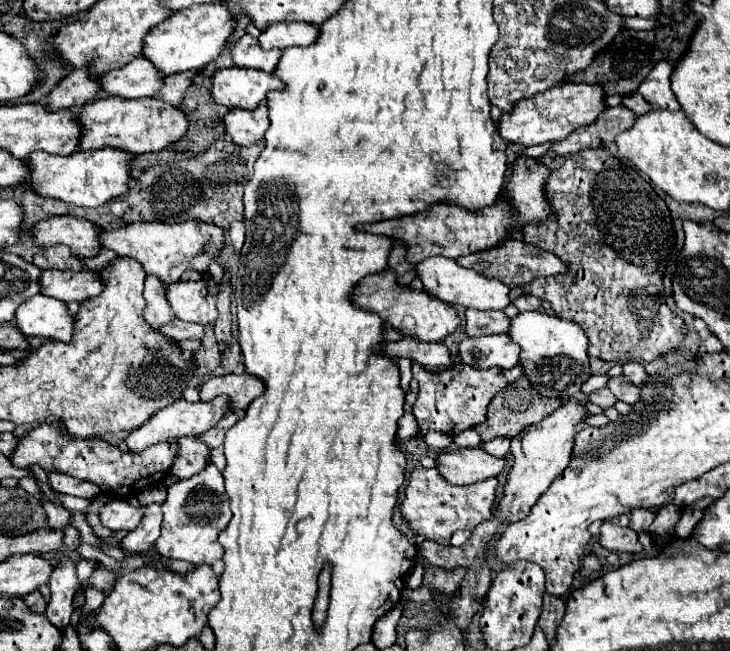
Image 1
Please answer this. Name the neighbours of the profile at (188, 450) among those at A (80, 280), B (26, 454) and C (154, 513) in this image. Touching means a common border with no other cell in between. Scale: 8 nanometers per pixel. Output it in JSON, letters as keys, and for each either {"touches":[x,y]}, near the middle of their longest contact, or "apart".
{"A":"apart","B":{"touches":[173,459]},"C":"apart"}

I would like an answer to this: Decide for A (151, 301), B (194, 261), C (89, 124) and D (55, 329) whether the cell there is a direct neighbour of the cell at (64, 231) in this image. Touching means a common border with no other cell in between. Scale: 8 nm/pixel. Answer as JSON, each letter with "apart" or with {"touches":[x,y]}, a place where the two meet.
{"A":"apart","B":{"touches":[98,239]},"C":"apart","D":"apart"}

